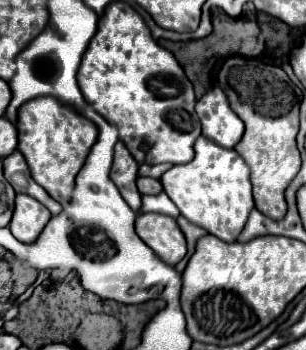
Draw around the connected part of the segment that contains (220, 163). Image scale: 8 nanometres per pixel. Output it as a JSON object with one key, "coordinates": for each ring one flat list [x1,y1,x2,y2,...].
{"coordinates":[[199,136,193,148,195,158,191,162,173,166,161,176,163,190,189,222,205,228,209,234,225,242,235,242,255,206,251,196,249,168,235,150,227,150,205,136]]}

